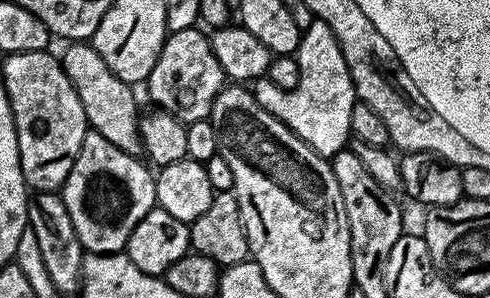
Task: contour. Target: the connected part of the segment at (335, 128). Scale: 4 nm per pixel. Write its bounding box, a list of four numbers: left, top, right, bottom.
[252,27,356,158]

